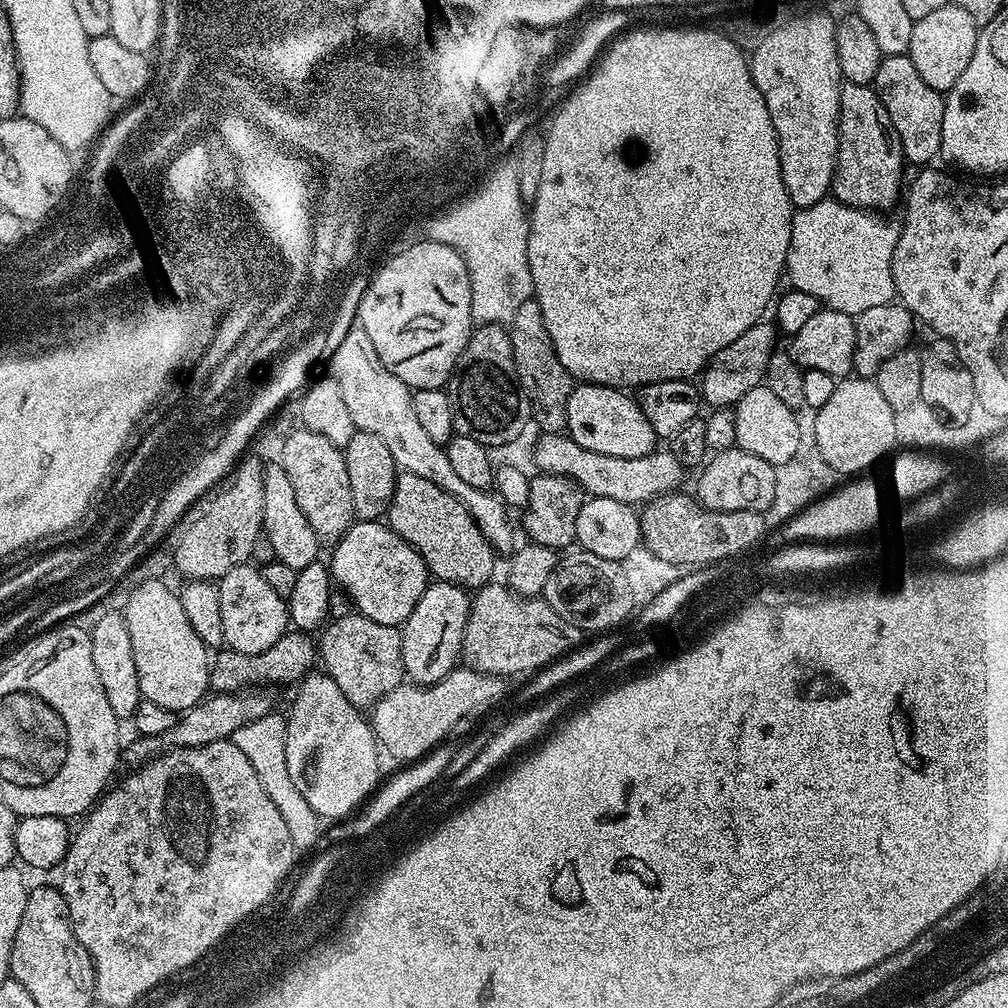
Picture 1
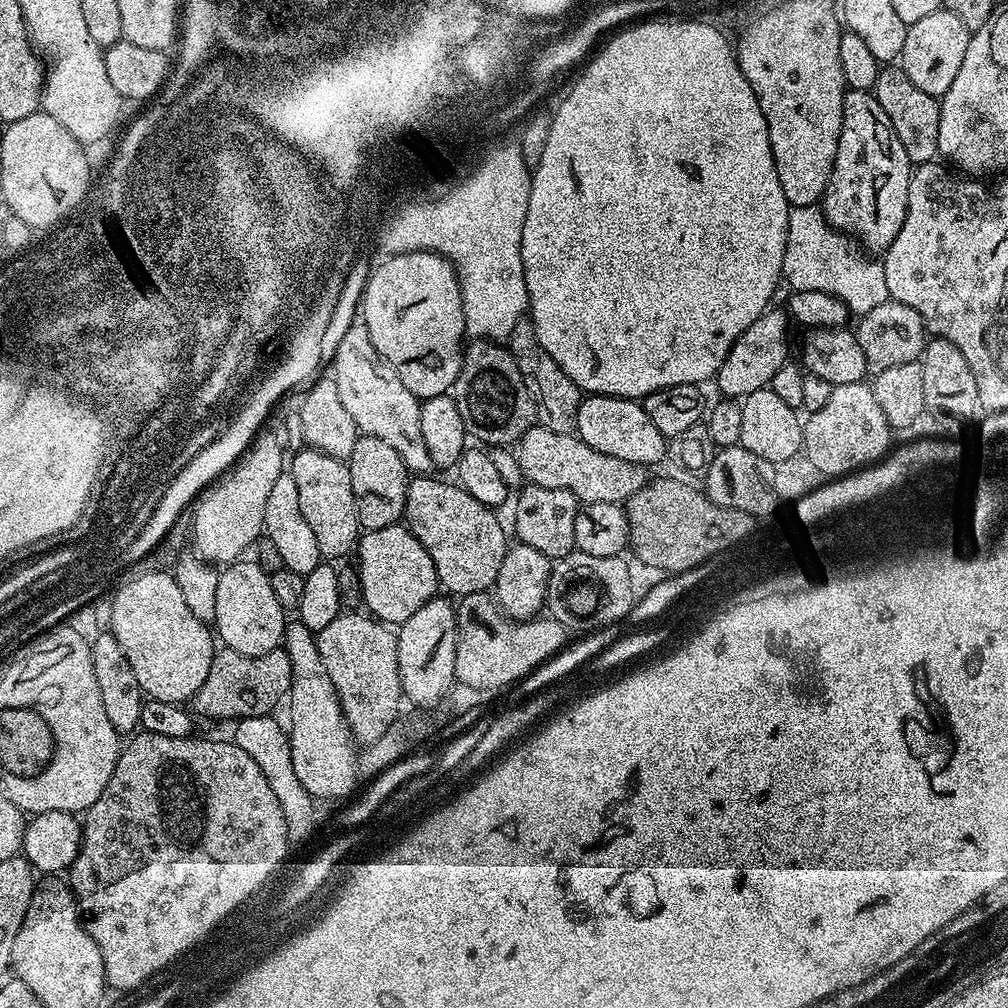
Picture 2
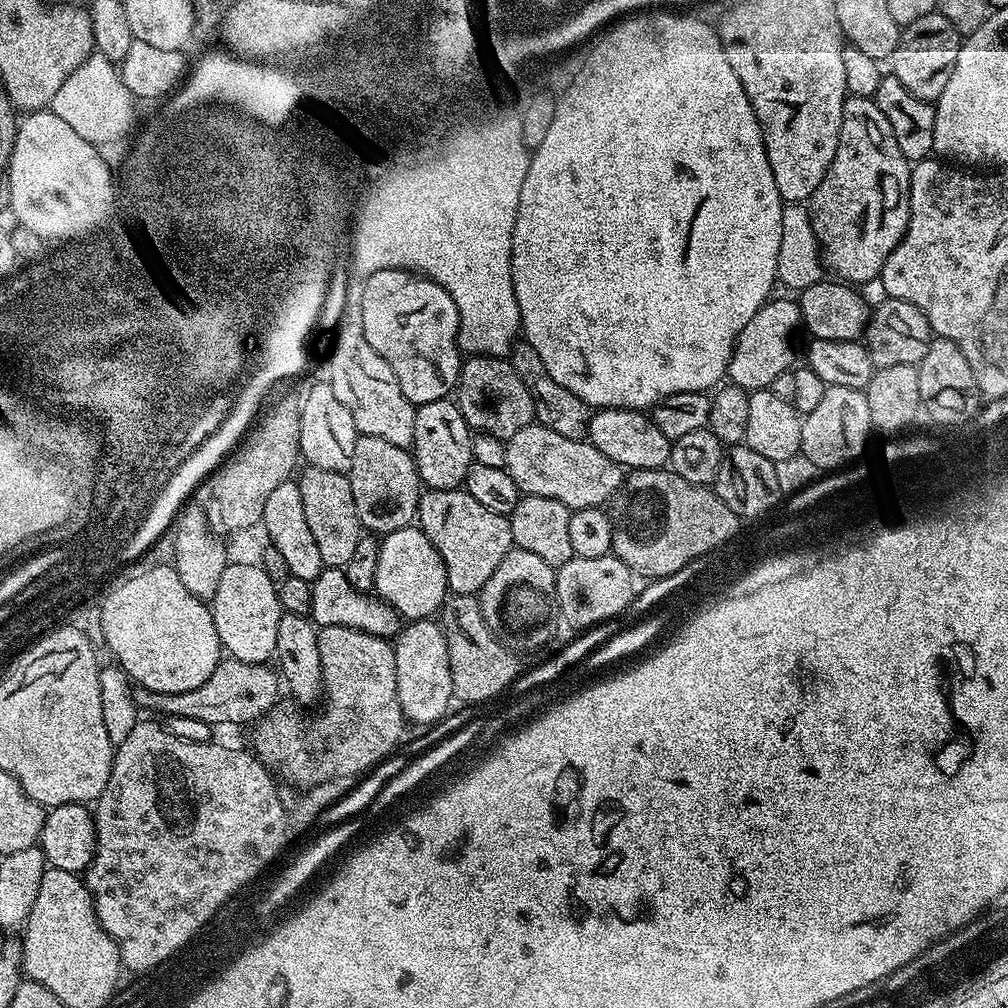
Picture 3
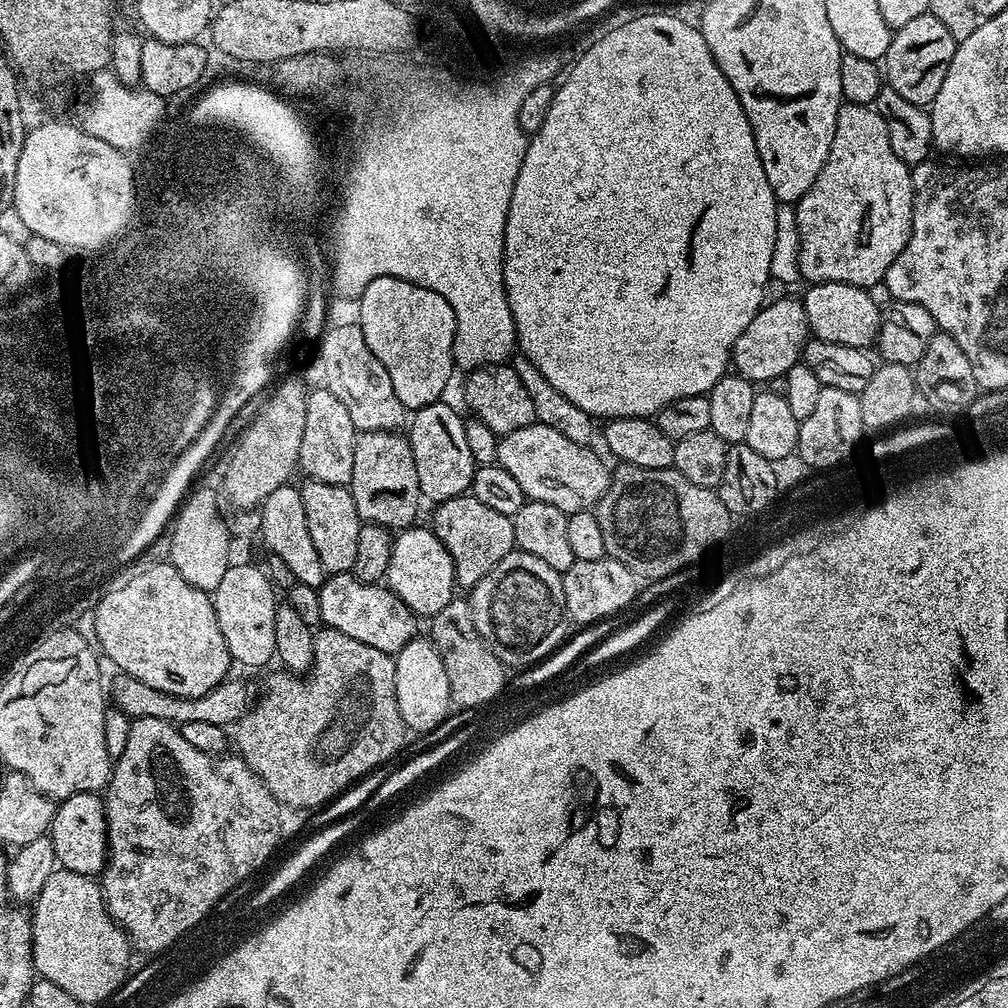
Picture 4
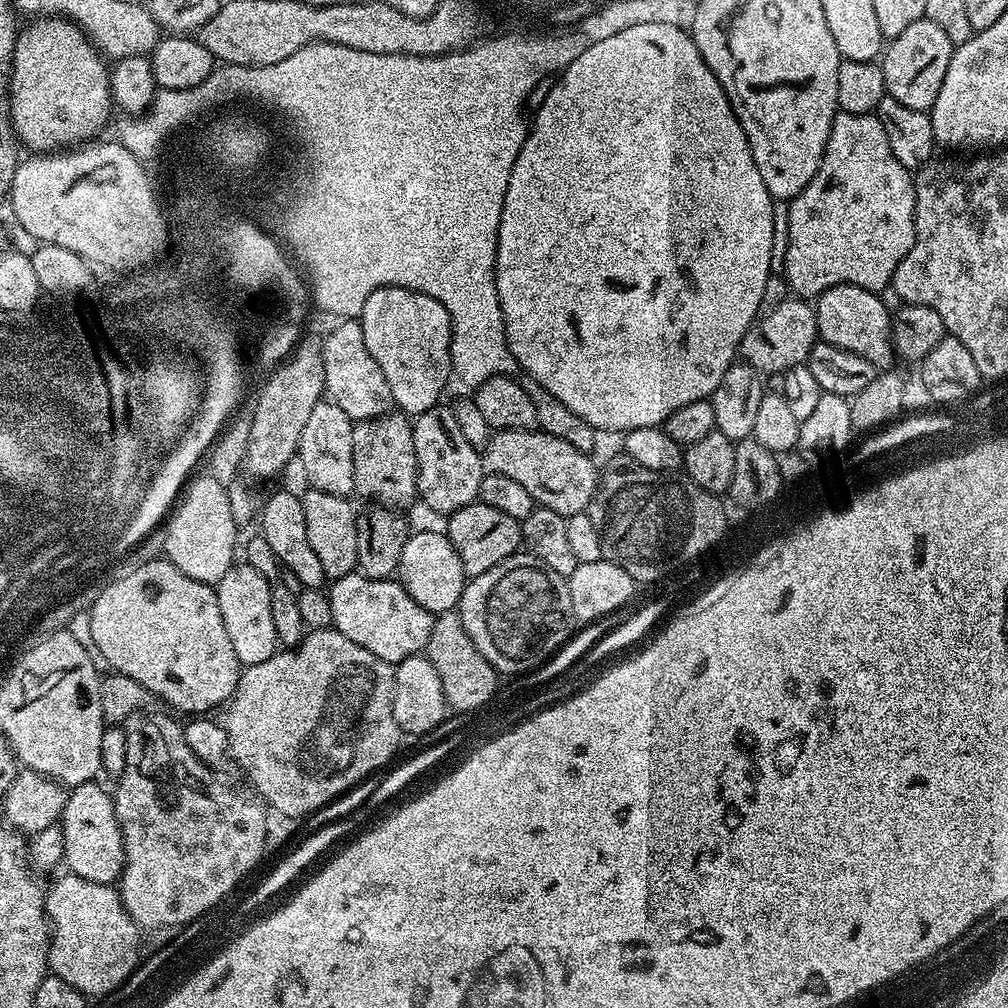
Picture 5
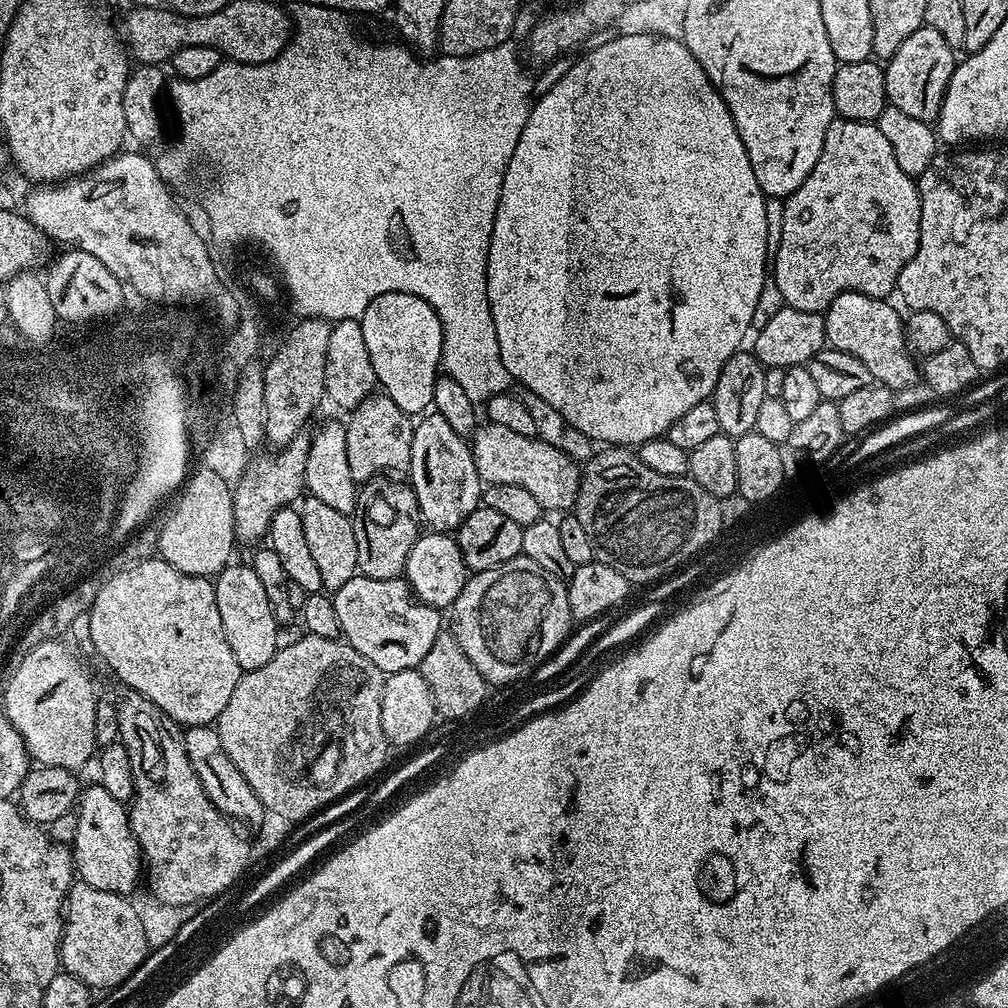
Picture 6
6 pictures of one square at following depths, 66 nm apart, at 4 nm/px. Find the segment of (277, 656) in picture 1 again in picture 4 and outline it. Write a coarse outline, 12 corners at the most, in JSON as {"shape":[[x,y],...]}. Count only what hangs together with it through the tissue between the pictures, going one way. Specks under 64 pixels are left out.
{"shape":[[120,672],[110,700],[129,718],[232,726],[254,700],[225,678],[186,698]]}

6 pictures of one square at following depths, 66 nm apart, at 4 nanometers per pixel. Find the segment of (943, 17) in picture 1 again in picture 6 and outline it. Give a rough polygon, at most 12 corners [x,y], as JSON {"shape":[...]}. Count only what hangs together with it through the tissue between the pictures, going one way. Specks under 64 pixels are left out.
{"shape":[[938,30],[886,62],[887,103],[932,124],[957,63]]}

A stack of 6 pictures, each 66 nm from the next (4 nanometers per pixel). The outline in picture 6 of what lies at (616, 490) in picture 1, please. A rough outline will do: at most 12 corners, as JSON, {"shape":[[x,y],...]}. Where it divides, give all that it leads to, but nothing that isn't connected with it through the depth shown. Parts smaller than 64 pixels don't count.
{"shape":[[484,422],[471,433],[485,485],[575,505],[582,468],[558,446]]}

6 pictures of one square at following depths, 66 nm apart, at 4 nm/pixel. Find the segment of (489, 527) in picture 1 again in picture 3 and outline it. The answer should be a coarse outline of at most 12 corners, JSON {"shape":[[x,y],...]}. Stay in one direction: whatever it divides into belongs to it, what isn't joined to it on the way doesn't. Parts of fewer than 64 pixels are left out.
{"shape":[[359,303],[326,375],[359,435],[411,449],[417,405],[366,342]]}

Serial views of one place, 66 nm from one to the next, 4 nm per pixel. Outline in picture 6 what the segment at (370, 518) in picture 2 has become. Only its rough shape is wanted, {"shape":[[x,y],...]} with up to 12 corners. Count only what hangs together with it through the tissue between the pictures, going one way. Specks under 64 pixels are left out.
{"shape":[[367,396],[346,420],[350,474],[362,486],[407,469],[413,417]]}

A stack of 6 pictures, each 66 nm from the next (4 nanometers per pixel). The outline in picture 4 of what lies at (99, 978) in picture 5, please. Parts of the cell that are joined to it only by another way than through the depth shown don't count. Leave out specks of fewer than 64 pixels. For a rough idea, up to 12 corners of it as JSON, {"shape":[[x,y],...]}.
{"shape":[[60,868],[30,908],[32,967],[81,1006],[134,949],[91,876]]}

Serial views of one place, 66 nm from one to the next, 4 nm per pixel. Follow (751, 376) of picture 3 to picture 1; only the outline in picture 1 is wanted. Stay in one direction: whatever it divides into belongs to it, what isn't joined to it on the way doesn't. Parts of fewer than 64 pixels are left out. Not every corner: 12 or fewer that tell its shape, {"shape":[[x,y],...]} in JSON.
{"shape":[[771,323],[718,350],[698,380],[703,403],[732,408],[764,384]]}

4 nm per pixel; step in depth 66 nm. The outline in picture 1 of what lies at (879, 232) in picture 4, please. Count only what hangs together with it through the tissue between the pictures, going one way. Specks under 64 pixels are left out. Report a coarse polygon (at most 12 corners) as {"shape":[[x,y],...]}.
{"shape":[[875,87],[840,90],[831,195],[851,208],[901,199],[902,142]]}

